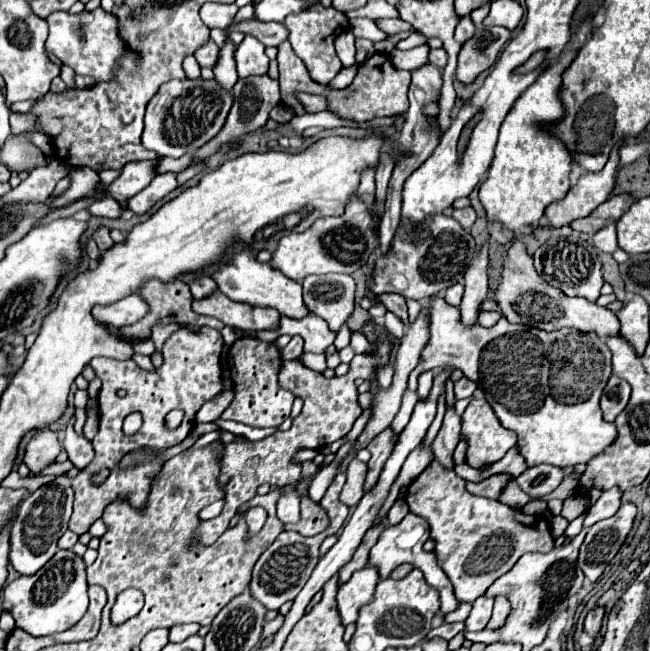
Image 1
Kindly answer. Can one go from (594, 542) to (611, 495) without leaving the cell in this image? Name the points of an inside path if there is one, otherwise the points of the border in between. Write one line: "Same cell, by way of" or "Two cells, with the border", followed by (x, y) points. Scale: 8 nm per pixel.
Two cells, with the border (589, 528), (591, 528), (591, 525), (615, 515), (621, 508), (622, 502)

